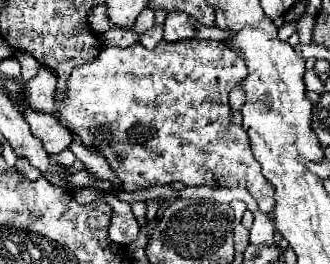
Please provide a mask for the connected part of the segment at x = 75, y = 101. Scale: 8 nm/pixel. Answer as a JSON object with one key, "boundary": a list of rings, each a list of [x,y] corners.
{"boundary":[[[162,40],[154,50],[146,50],[140,42],[128,48],[106,46],[94,62],[74,68],[66,84],[68,96],[64,94],[64,104],[56,100],[56,110],[60,122],[74,130],[86,148],[106,158],[108,166],[122,180],[122,188],[128,192],[170,184],[174,180],[186,186],[240,186],[256,198],[260,212],[270,214],[276,204],[274,188],[262,176],[246,132],[230,122],[229,93],[247,75],[244,60],[214,40]]]}

